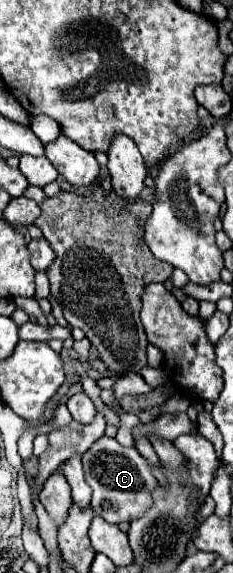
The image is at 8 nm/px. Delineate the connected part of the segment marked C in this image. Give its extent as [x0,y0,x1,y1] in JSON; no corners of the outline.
[83,435,157,525]

